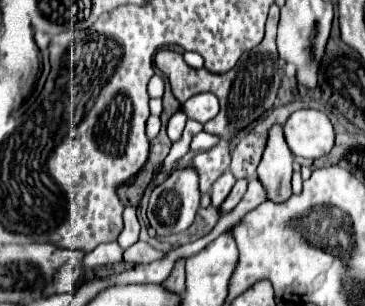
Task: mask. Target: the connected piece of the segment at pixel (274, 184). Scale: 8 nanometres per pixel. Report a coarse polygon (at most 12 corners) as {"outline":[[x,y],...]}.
{"outline":[[283,127],[269,129],[257,177],[275,203],[291,197],[293,153]]}

